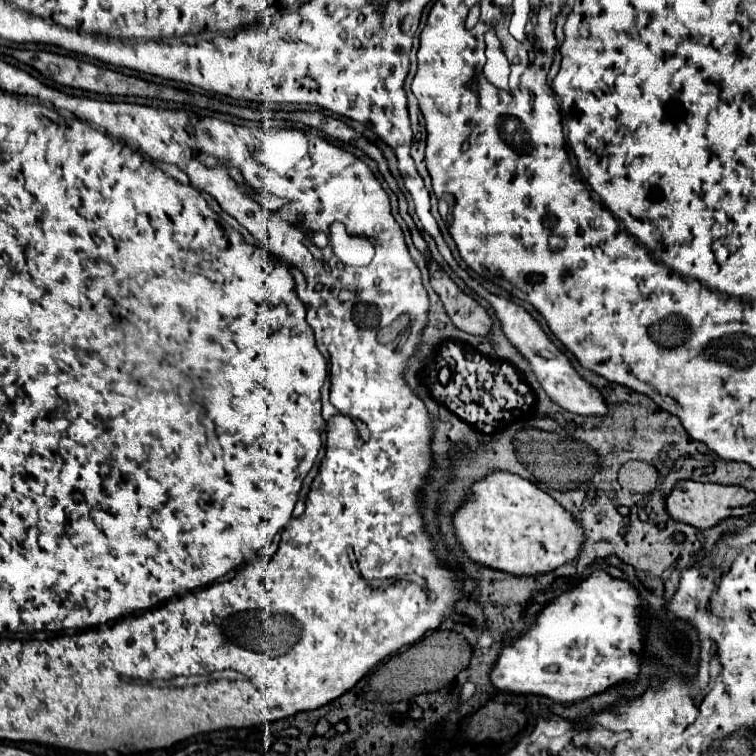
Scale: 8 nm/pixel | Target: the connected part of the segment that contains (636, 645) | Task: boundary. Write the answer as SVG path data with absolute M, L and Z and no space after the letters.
M593 571L587 579L561 593L537 613L533 625L517 639L507 643L499 653L491 669L491 683L501 691L511 693L535 693L551 697L553 701L573 703L601 693L619 681L637 681L639 655L643 649L643 633L639 625L639 607L645 601L639 599L633 585L623 579L611 577L607 571Z

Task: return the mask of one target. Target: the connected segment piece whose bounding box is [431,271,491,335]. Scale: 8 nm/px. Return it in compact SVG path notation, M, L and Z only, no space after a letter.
M443 271L431 273L431 287L441 297L445 311L455 327L473 335L487 335L491 319L487 311L469 295L465 295Z

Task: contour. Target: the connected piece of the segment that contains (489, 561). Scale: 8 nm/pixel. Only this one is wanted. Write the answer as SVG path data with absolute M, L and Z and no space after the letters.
M491 471L483 479L473 481L463 505L453 513L453 529L461 549L471 561L513 575L535 575L553 571L555 567L571 561L579 553L583 543L583 529L551 495L541 491L535 483L507 471Z

